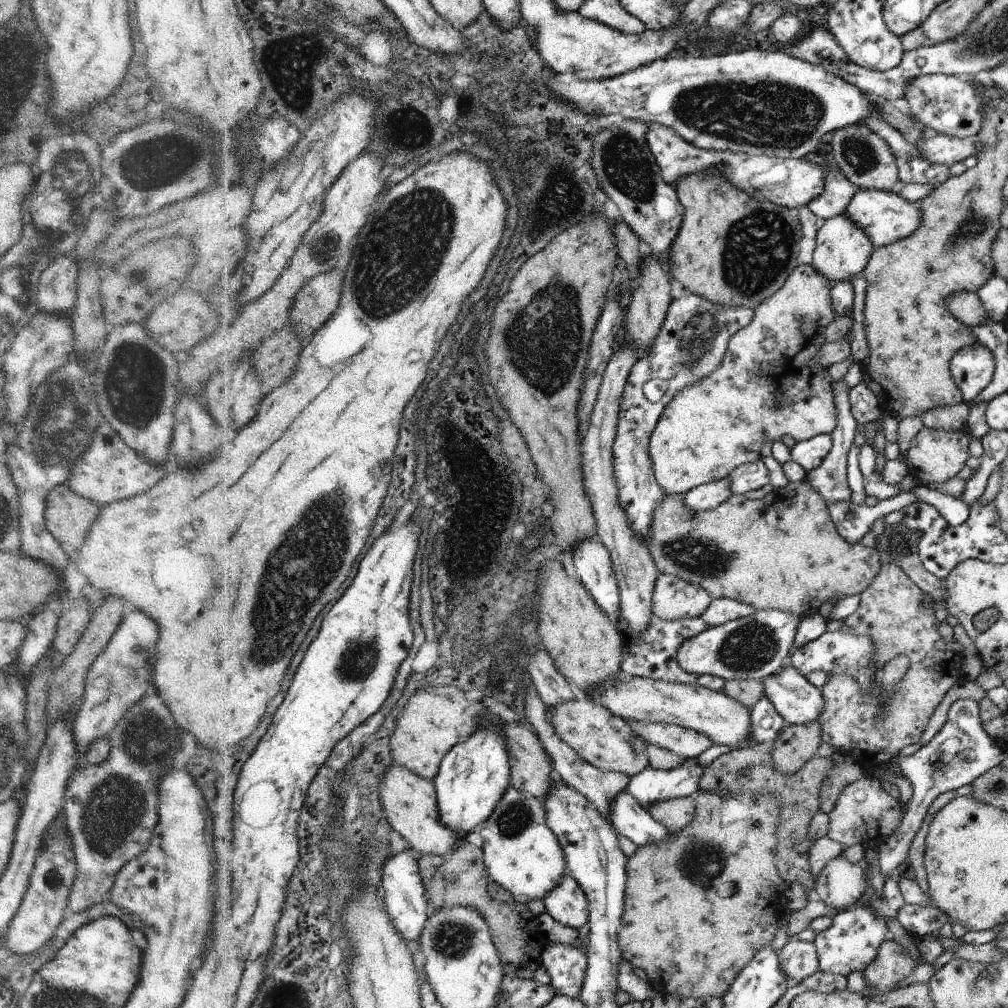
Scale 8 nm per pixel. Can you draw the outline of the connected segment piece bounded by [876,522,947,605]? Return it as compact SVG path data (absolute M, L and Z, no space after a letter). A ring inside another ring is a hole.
M902 522L886 524L883 533L876 538L876 548L882 563L899 566L914 584L928 594L933 604L944 602L945 580L928 572L918 554L918 534L906 528Z

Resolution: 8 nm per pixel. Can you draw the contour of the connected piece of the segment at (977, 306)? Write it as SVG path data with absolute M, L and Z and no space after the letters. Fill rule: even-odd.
M962 290L959 293L952 294L951 297L947 298L948 310L952 311L952 314L955 315L957 319L961 323L964 323L964 326L978 326L978 324L985 324L989 322L990 319L988 316L988 312L986 312L986 308L982 306L982 302L980 302L980 298L976 293L966 292L966 290Z

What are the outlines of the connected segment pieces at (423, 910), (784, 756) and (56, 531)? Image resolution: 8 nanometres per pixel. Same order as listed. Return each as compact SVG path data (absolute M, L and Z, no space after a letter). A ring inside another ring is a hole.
M410 848L386 858L382 870L382 888L388 912L392 914L396 928L400 930L400 934L404 934L404 938L408 938L410 944L420 945L420 940L424 937L424 930L431 917L432 908L426 885L420 876L418 859L414 859L407 851L408 849Z
M818 719L783 728L772 744L772 764L780 774L794 774L815 756L822 742L823 724Z
M62 484L52 488L46 498L46 528L59 544L68 544L78 550L84 544L88 530L90 530L90 526L92 526L92 522L97 518L100 510L101 506L97 502L74 494L68 486Z

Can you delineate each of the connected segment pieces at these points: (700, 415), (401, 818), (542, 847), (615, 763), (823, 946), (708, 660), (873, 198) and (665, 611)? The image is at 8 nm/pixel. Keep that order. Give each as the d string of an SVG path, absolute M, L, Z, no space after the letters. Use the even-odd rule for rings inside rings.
M801 264L782 290L755 308L751 324L731 338L728 352L716 372L676 394L656 425L650 444L656 482L667 494L684 496L697 486L728 477L740 465L761 458L764 440L776 442L783 437L792 437L800 442L834 432L838 424L834 387L824 376L825 368L812 366L812 358L823 348L828 326L835 318L831 299L834 285L835 282L818 274L815 267Z
M392 764L382 786L380 796L387 820L394 830L407 840L411 847L422 854L448 854L464 845L468 836L460 836L442 822L439 807L439 790L436 783L416 774L414 770L400 764Z
M510 784L495 812L476 832L484 841L488 874L496 884L512 894L516 903L524 905L532 900L543 900L563 880L566 855L562 854L558 836L547 825L545 804L535 795L516 790Z
M579 695L570 702L552 706L547 712L557 735L592 766L604 772L622 772L633 777L650 765L645 740L635 733L629 722L599 703Z
M900 874L886 878L882 894L873 892L867 906L858 906L839 912L832 919L830 928L816 934L813 943L818 948L819 970L847 978L852 972L863 972L876 960L878 948L889 936L888 921L896 919L898 910L905 903L899 888L899 876Z
M762 609L750 616L740 618L726 624L710 627L694 638L688 638L678 649L678 663L683 671L690 674L718 676L728 681L760 681L765 677L774 675L786 666L790 649L794 644L794 636L798 632L801 616L792 612L782 612L778 609Z
M856 190L844 214L847 214L856 226L867 231L868 238L871 238L875 248L891 245L910 236L923 221L923 211L917 203L908 202L908 199L898 193L881 190Z
M661 573L652 594L652 612L664 620L696 618L710 606L713 598L700 585Z

